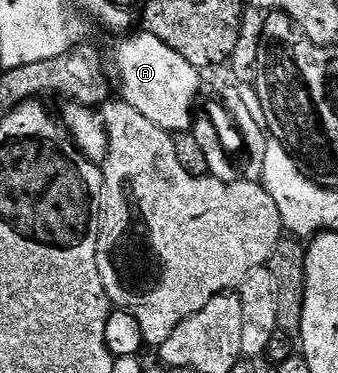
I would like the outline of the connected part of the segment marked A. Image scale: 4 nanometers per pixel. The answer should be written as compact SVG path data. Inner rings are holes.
M140 30L129 40L120 40L112 52L112 64L120 79L123 103L134 106L142 118L150 118L154 126L170 133L187 132L194 119L192 107L200 92L201 69L196 68L178 50L170 50L162 38Z

